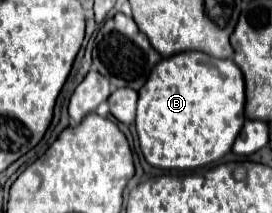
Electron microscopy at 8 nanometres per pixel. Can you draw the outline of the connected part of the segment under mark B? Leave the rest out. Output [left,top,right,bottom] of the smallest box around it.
[137,51,245,169]

